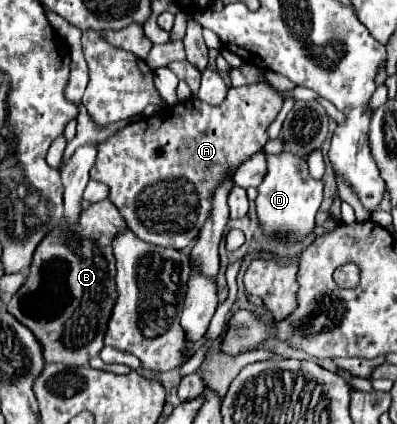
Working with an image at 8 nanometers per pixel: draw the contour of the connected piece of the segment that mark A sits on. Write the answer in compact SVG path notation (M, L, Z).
M174 61L168 63L168 69L178 79L184 79L188 87L192 87L192 99L164 107L152 117L134 121L108 141L100 143L96 163L90 169L90 177L110 187L108 199L118 207L128 229L132 229L142 241L182 251L190 241L198 237L200 227L210 213L212 191L220 183L222 173L226 169L236 169L266 145L266 129L278 115L282 97L268 83L252 83L244 87L230 87L222 105L212 107L196 97L196 89L200 87L200 71L194 65L188 61Z

